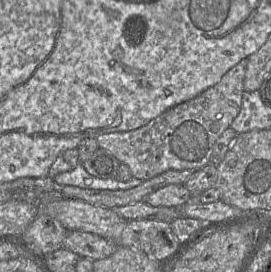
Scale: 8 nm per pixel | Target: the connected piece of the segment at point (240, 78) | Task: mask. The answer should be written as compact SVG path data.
M247 58L241 60L225 73L216 85L168 109L138 129L95 137L98 147L110 152L121 163L125 163L133 177L142 181L168 170L199 169L205 166L211 160L215 142L230 128L240 112L247 65Z

